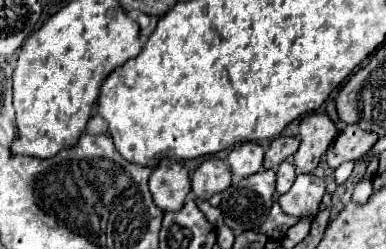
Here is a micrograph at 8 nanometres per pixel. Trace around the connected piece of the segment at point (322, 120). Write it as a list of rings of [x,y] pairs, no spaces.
[[[310,113],[300,121],[300,147],[294,153],[298,173],[312,173],[328,145],[336,139],[338,129],[326,113]]]

